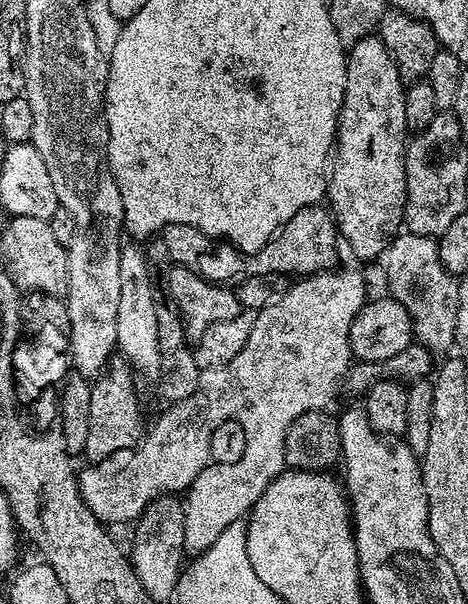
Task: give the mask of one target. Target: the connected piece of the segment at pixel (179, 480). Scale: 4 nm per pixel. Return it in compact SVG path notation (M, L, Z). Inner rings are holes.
M340 270L302 277L290 285L279 304L256 311L255 328L251 328L251 336L247 344L243 344L243 352L219 368L202 370L195 392L191 392L191 396L182 402L166 405L157 423L154 426L152 423L151 429L133 447L126 457L130 458L118 470L104 470L104 465L89 464L82 474L80 471L76 475L81 498L98 522L110 527L121 526L124 522L136 523L149 503L159 497L181 492L177 490L185 490L190 485L189 495L183 498L185 549L200 552L215 544L215 539L229 525L242 521L248 515L271 480L278 478L287 468L285 441L291 424L295 424L303 412L326 409L330 405L328 402L337 394L337 386L339 390L344 383L354 361L349 347L349 333L355 316L367 301L365 278L357 270ZM223 420L235 420L243 424L243 432L247 432L247 449L241 459L235 460L235 464L211 464L211 432L215 432Z

